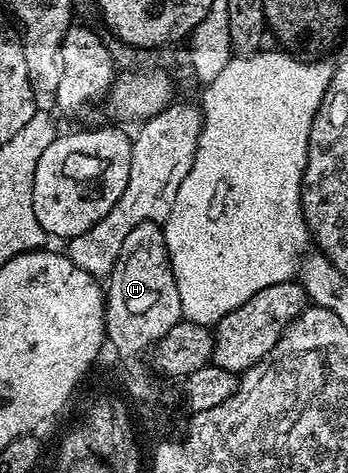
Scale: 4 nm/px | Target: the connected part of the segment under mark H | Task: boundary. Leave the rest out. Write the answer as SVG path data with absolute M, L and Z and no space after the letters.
M146 220L125 234L121 254L105 284L105 299L107 340L116 353L134 353L146 343L154 346L183 319L181 294L177 294L162 223Z

